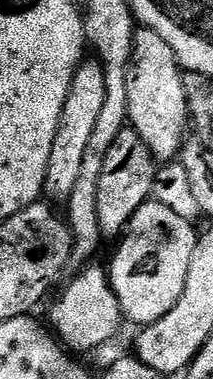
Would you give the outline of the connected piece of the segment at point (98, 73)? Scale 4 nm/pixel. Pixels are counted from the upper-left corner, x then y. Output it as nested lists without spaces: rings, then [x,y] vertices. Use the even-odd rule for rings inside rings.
[[[85,60],[74,72],[74,80],[70,84],[70,93],[66,96],[66,108],[62,108],[62,120],[58,124],[58,132],[54,136],[54,148],[50,148],[50,164],[46,164],[46,180],[44,194],[53,203],[67,203],[70,191],[78,180],[82,160],[86,153],[86,144],[94,132],[98,116],[102,112],[102,103],[106,100],[106,76],[99,62]]]

